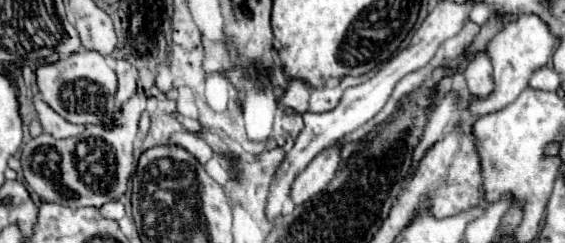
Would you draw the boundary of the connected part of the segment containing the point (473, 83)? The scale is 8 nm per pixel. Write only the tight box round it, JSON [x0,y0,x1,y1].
[463,53,493,99]

